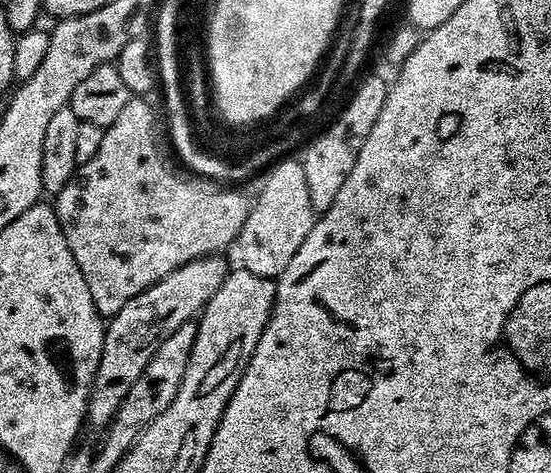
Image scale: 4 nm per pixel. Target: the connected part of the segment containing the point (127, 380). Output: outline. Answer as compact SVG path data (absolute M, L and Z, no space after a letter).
M221 253L200 255L195 261L187 261L187 265L179 265L179 269L167 273L167 277L127 301L119 313L111 316L105 328L99 369L89 394L88 426L108 428L123 397L127 397L131 385L135 385L139 373L147 369L147 361L151 361L157 346L167 341L179 325L196 320L208 308L211 297L219 293L219 285L230 278L231 266L225 257Z

